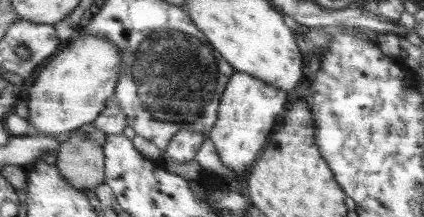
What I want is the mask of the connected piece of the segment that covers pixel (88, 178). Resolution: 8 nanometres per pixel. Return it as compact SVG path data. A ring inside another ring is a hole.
M96 123L84 125L70 133L68 141L60 145L60 154L57 165L63 171L64 177L72 185L88 193L89 190L97 190L100 185L107 182L107 142L109 134L100 129Z

